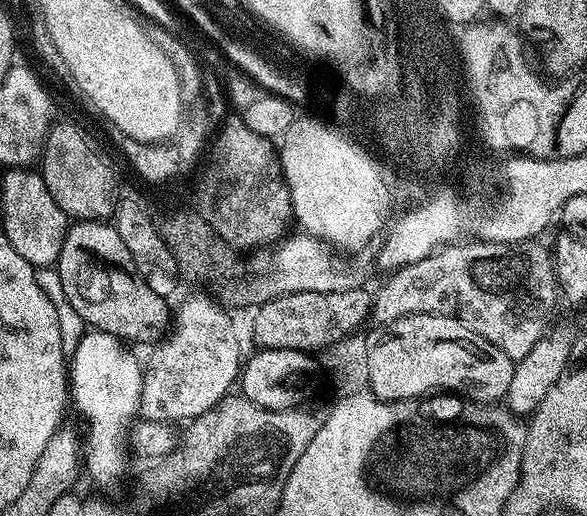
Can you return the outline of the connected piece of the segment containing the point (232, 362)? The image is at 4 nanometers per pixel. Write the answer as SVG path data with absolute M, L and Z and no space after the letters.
M209 297L187 298L172 314L171 328L150 349L153 350L149 358L144 358L141 375L140 416L146 421L188 423L203 415L203 411L211 411L232 390L232 385L234 388L243 364L241 341L232 319Z

